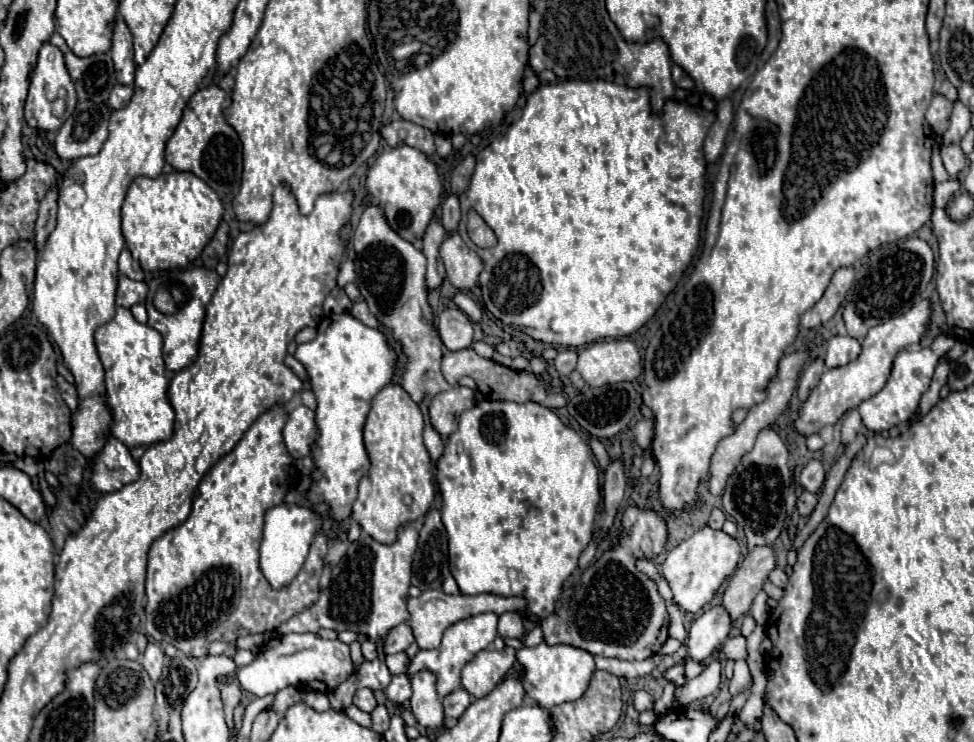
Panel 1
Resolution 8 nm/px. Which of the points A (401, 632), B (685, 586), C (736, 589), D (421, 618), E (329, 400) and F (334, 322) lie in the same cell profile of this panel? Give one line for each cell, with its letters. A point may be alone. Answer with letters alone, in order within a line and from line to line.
A
B
C
D
E F

